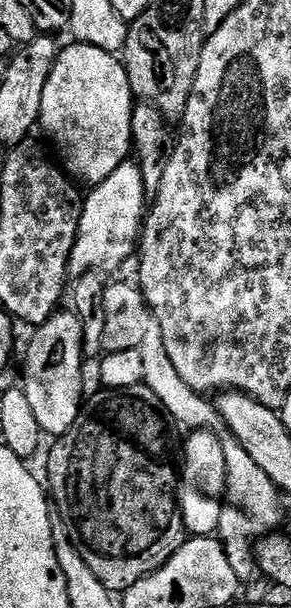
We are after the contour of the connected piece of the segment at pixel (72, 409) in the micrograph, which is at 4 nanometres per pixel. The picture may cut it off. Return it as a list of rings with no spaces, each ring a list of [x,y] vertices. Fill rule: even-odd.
[[[58,312],[48,318],[43,325],[32,331],[33,339],[29,342],[29,351],[25,354],[25,370],[23,369],[23,389],[27,400],[31,400],[31,412],[35,412],[35,420],[39,420],[42,431],[46,435],[63,436],[77,423],[83,409],[81,398],[81,362],[84,355],[84,328],[82,320],[76,313]]]

